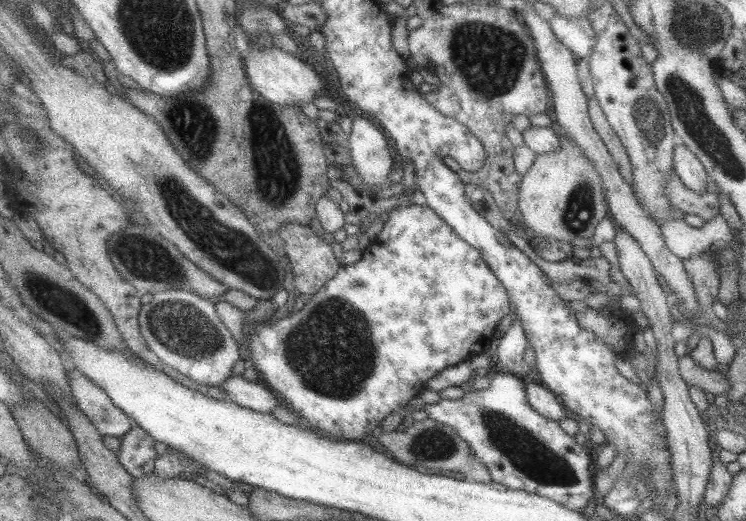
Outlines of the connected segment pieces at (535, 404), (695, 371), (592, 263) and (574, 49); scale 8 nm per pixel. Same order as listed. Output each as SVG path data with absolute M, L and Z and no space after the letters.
M523 380L523 387L525 387L527 403L541 416L555 422L569 416L563 403L547 387L543 388L531 380Z
M689 354L678 358L678 371L687 386L695 386L705 392L711 392L713 396L724 394L730 388L729 381L723 371L719 369L707 370L696 364Z
M503 231L507 239L521 250L527 257L536 264L548 279L554 282L571 282L577 278L592 279L598 281L601 285L607 285L610 282L609 268L611 264L604 258L589 258L579 253L564 261L545 261L537 256L530 245L513 231Z
M554 14L549 20L551 31L557 40L578 59L585 59L595 47L594 30L585 17L567 19Z

